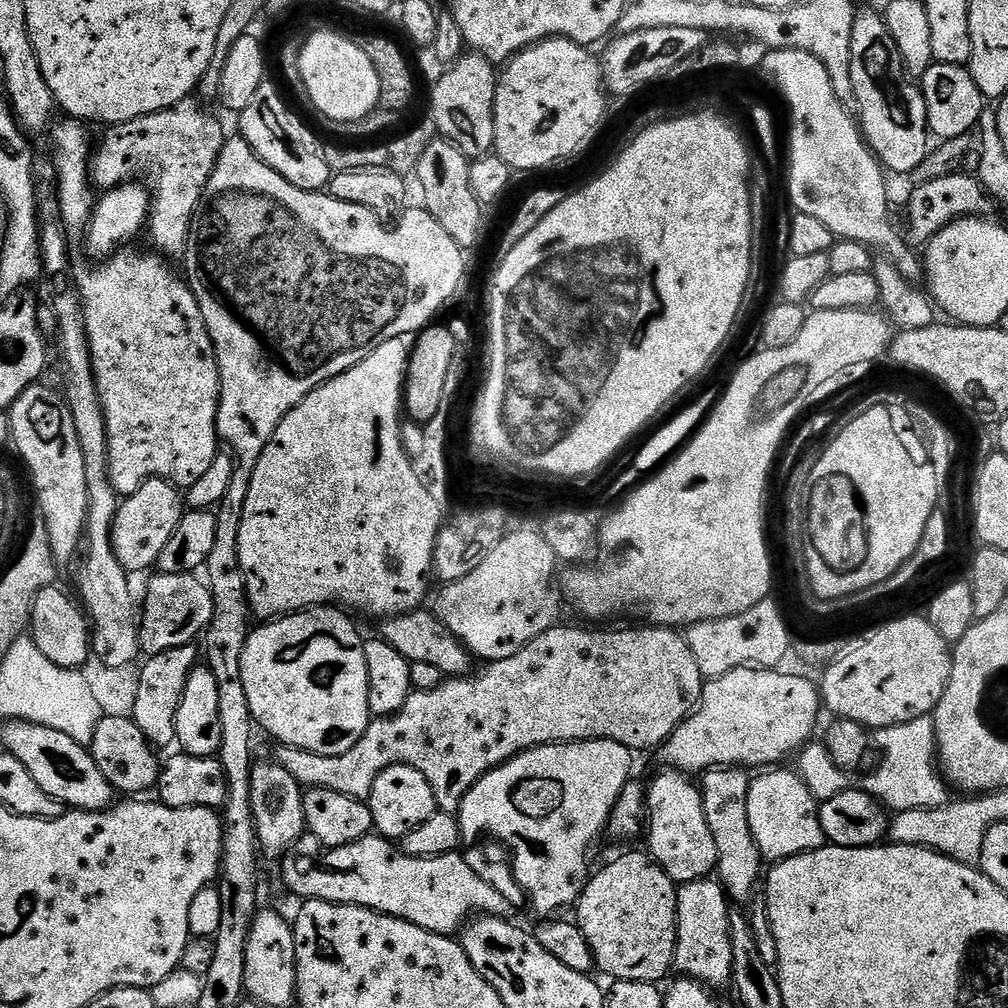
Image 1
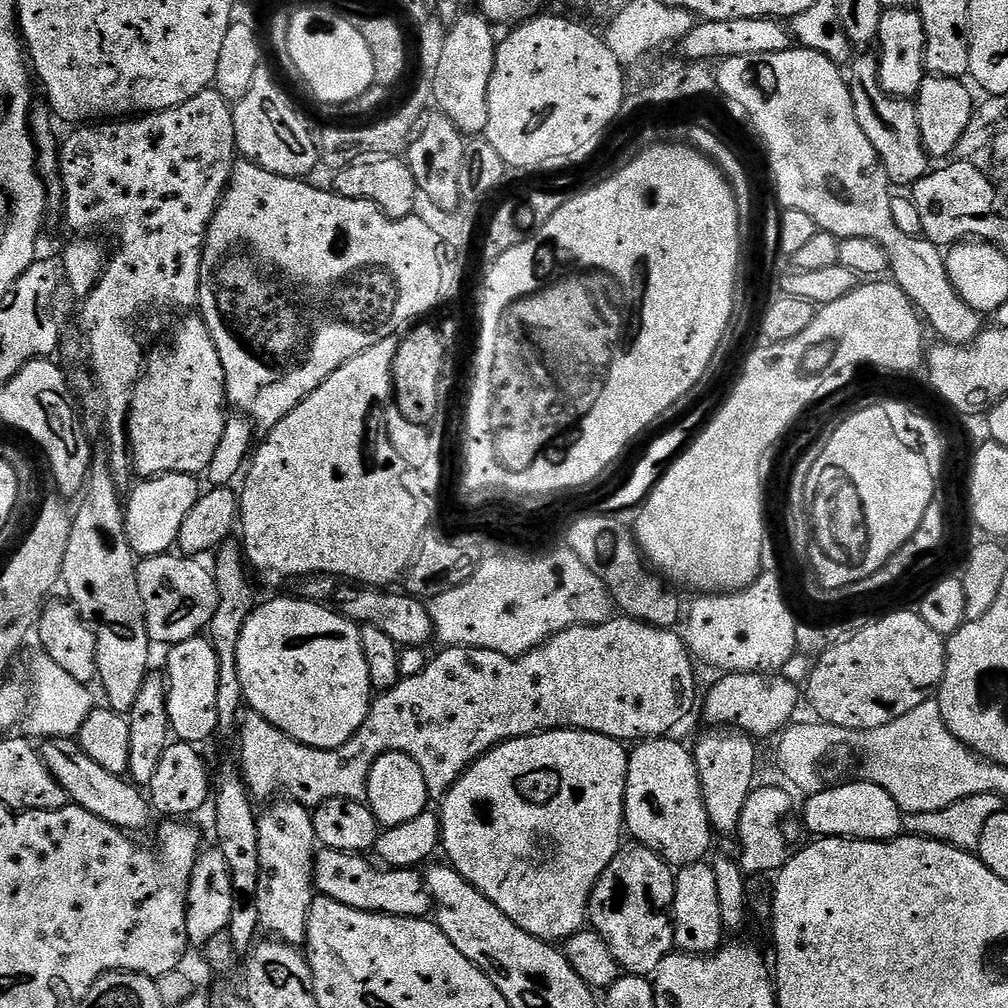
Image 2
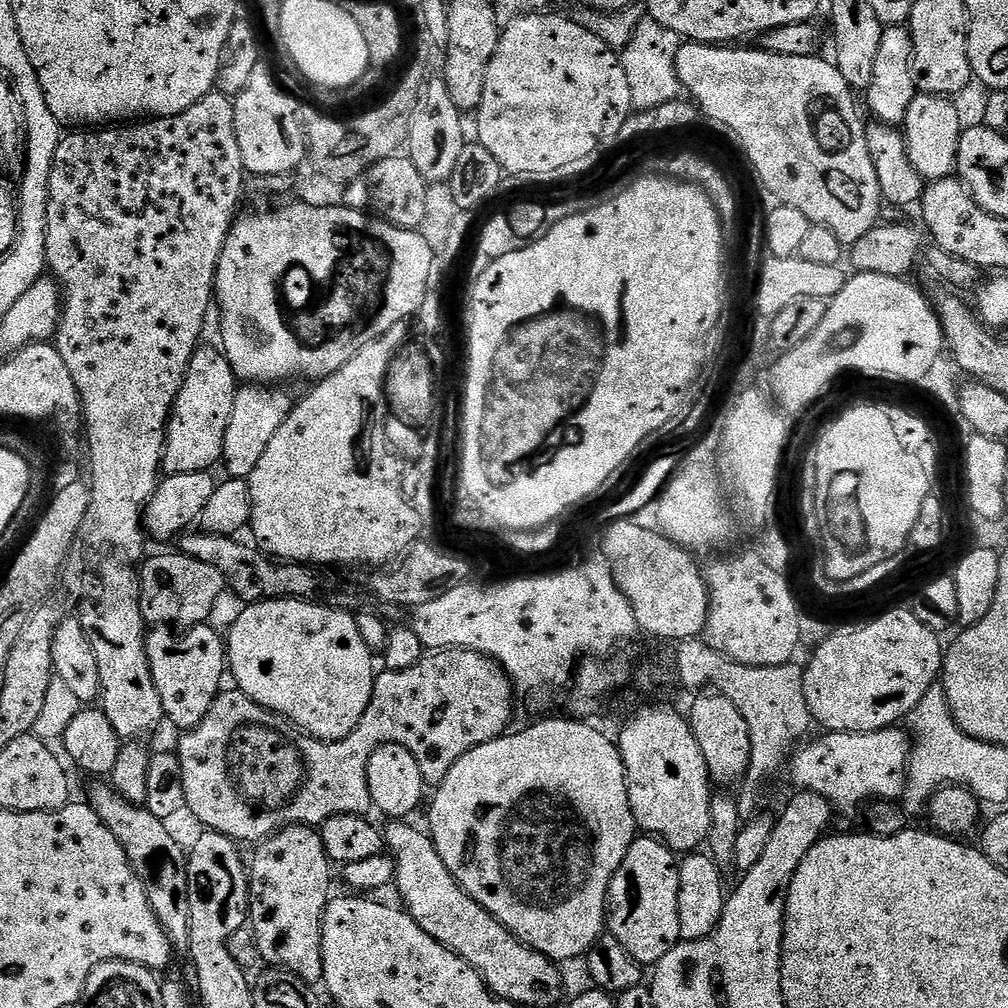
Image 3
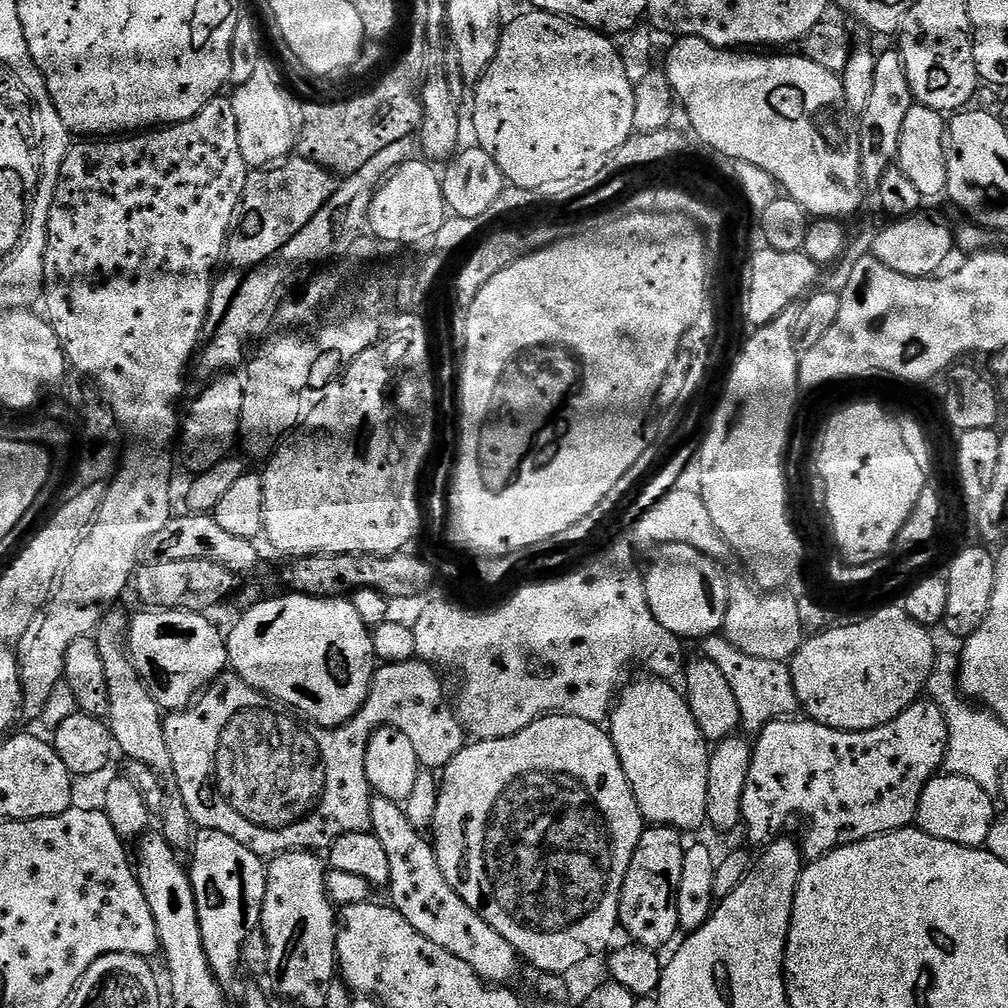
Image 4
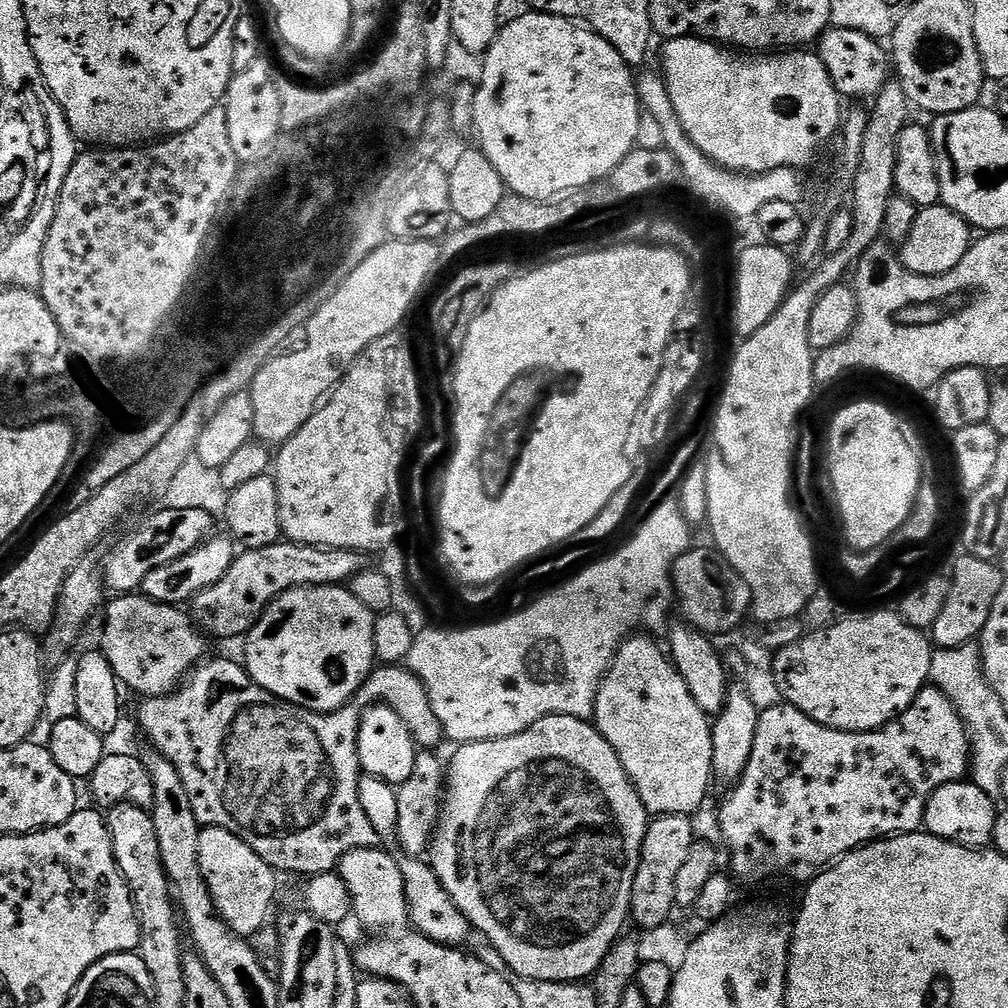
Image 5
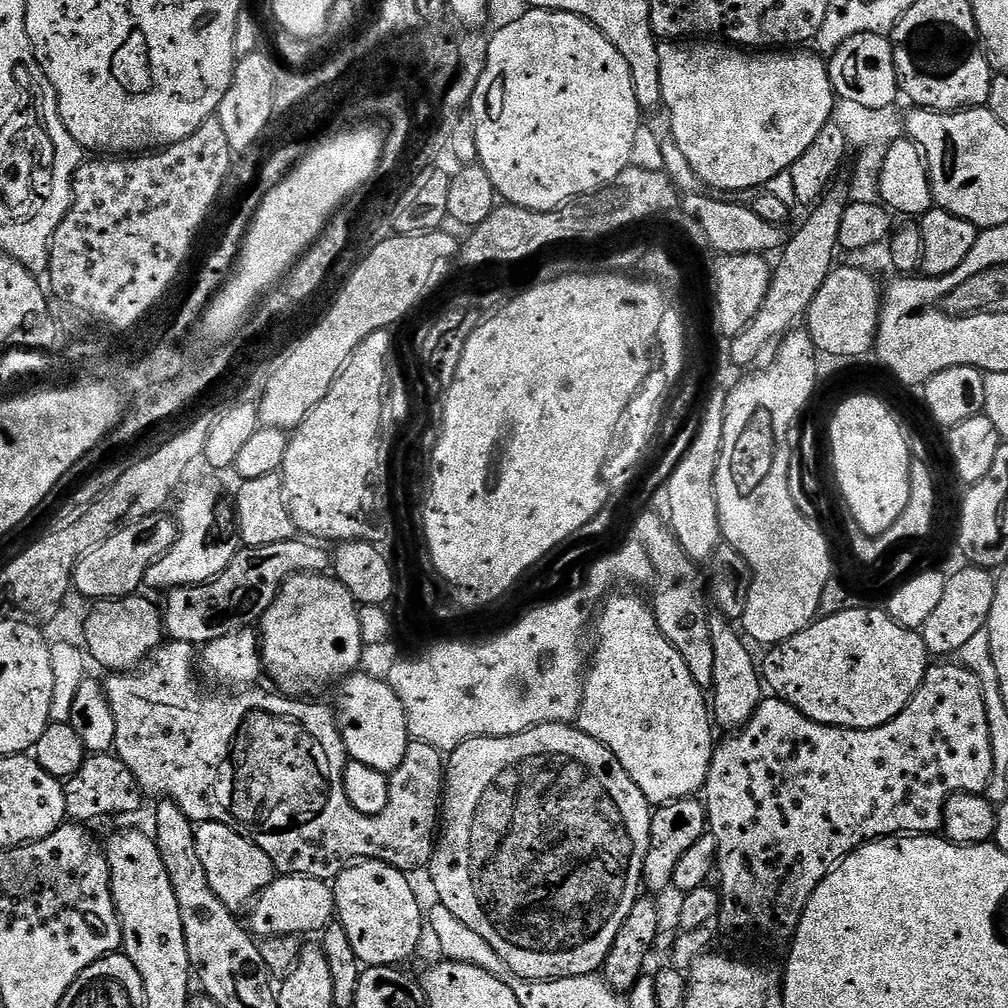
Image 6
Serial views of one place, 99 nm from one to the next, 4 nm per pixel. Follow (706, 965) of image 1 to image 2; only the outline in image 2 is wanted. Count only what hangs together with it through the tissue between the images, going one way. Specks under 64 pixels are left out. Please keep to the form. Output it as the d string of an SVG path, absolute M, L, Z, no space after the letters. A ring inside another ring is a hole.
M708 862L686 864L675 873L675 877L676 893L671 911L674 945L689 956L707 956L717 951L726 940L722 913L718 910L718 885L712 865Z

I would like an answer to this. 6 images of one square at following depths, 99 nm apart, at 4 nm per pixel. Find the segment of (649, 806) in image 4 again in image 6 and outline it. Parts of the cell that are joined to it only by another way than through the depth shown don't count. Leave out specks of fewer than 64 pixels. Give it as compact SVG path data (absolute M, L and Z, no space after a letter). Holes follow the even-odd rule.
M624 592L621 596L616 595L609 595L603 601L602 607L595 617L595 619L597 618L596 653L590 656L590 667L587 669L584 681L584 697L580 703L582 727L585 732L590 734L590 738L602 742L616 755L618 762L622 762L626 774L630 774L630 778L634 778L634 782L642 790L642 794L648 799L649 804L659 806L673 804L676 800L687 800L695 797L703 789L705 782L708 781L708 771L710 770L710 762L714 751L714 739L712 740L714 720L710 715L710 704L706 699L705 689L700 688L698 682L694 682L694 677L690 674L690 666L686 664L682 654L678 650L674 650L674 646L670 646L666 634L662 634L656 616L652 613L651 603L647 599L643 600L642 597L635 596L632 592Z

